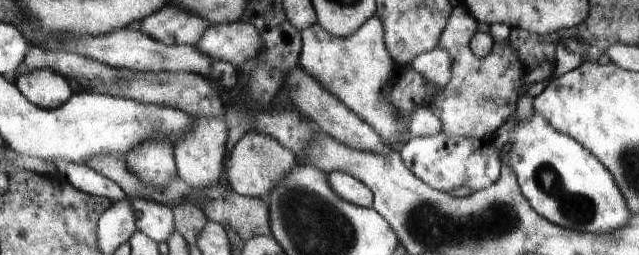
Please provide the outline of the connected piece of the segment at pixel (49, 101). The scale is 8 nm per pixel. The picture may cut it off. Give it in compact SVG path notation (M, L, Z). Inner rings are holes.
M38 69L22 73L16 79L18 88L42 109L62 108L75 95L69 79L52 69Z

